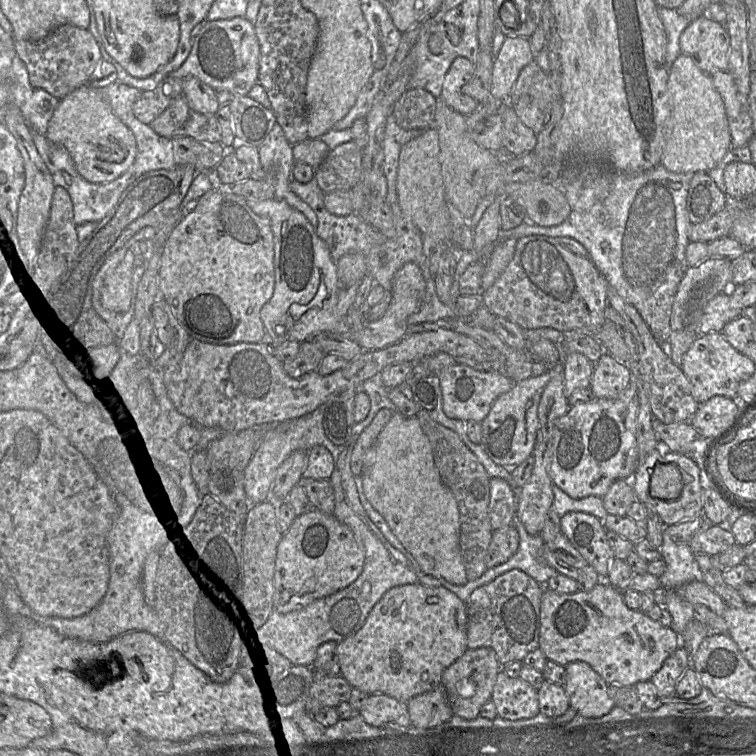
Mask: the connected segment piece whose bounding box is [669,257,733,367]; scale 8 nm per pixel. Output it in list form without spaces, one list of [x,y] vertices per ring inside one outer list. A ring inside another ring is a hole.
[[[709,257],[699,265],[688,267],[675,295],[671,314],[670,357],[677,366],[682,366],[683,356],[700,336],[700,326],[706,306],[716,295],[733,285],[732,278],[732,260],[726,258]]]

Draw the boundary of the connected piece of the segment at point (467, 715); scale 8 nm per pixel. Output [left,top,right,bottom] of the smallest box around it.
[441,648,502,720]

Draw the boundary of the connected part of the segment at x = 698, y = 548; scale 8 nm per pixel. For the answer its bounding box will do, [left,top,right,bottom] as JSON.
[689,525,736,555]

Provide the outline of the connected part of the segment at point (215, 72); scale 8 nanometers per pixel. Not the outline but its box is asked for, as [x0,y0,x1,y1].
[168,16,259,96]

